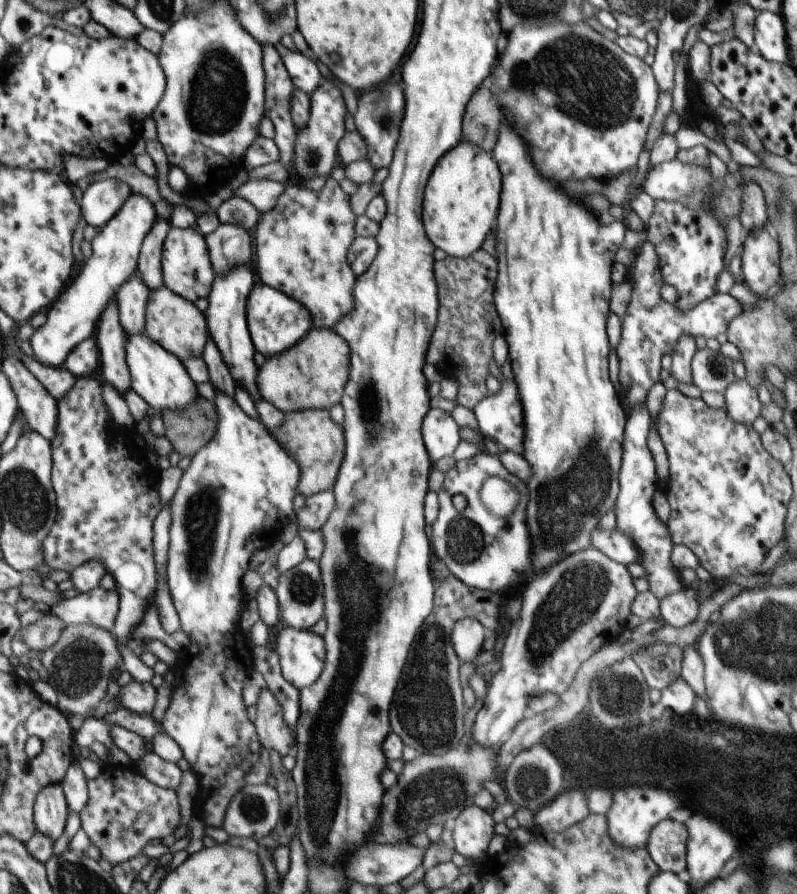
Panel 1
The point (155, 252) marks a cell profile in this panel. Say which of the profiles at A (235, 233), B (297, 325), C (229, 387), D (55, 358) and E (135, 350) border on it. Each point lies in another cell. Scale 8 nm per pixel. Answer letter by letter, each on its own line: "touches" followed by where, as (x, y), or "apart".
A: apart
B: apart
C: apart
D: touches (141, 244)
E: apart

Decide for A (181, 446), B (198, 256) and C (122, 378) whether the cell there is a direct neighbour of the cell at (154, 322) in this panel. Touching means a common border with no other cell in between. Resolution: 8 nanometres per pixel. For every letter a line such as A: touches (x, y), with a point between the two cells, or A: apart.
A: apart
B: touches (178, 294)
C: apart

